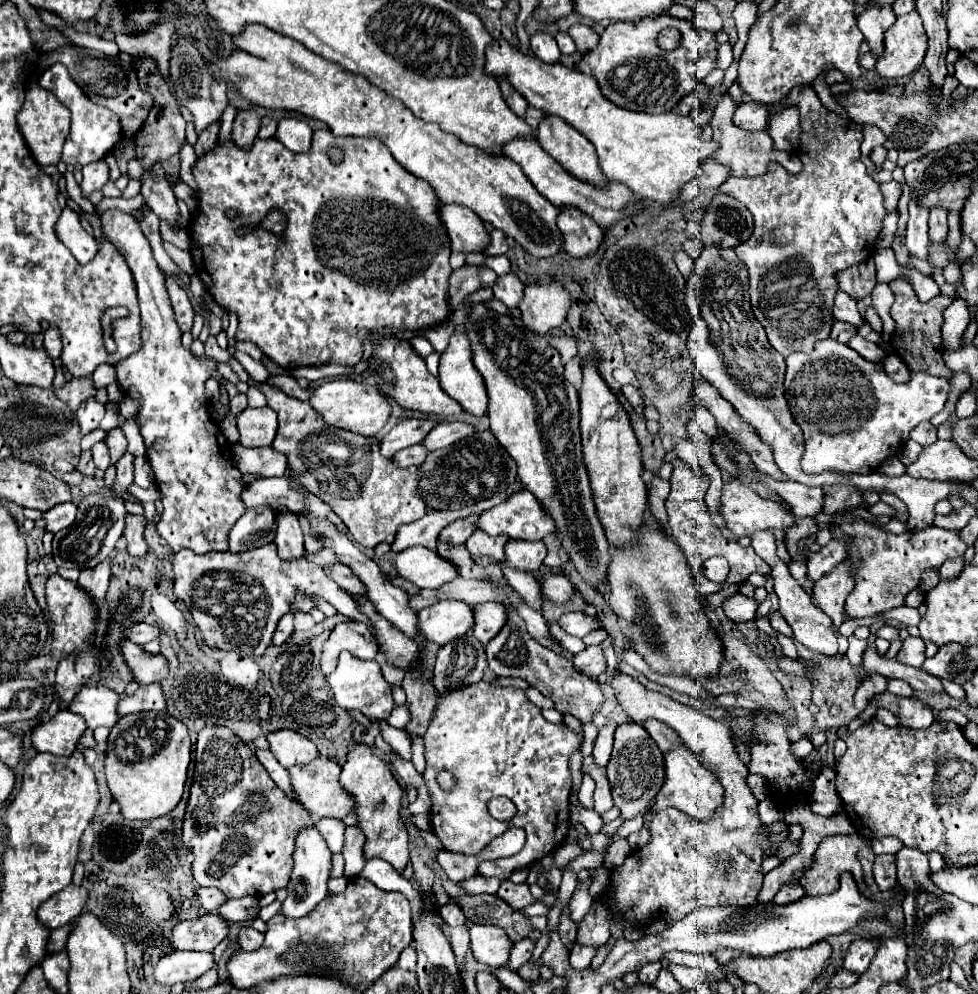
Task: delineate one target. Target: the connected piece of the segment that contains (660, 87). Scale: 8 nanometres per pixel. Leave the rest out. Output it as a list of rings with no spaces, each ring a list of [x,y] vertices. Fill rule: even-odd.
[[[668,14],[632,22],[612,22],[600,36],[598,46],[584,54],[578,70],[594,76],[604,98],[608,98],[612,104],[626,110],[662,114],[670,112],[716,68],[718,46],[720,44],[712,32],[698,30],[690,20],[672,18]],[[668,26],[680,30],[682,34],[678,48],[670,52],[658,46],[658,32]]]

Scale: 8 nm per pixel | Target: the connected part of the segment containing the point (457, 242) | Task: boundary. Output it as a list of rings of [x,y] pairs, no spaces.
[[[440,204],[438,216],[446,228],[452,250],[482,252],[488,246],[490,236],[482,220],[470,208],[460,204]]]

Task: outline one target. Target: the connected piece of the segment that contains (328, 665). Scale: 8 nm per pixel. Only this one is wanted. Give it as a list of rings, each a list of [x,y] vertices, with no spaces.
[[[364,622],[338,624],[322,648],[322,660],[320,660],[322,674],[326,676],[332,674],[338,662],[338,654],[342,650],[348,650],[352,656],[360,660],[372,660],[378,654],[376,640]]]

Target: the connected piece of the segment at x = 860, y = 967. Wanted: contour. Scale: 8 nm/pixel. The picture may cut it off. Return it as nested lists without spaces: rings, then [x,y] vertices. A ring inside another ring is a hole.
[[[864,938],[854,940],[848,948],[846,958],[844,958],[844,968],[862,974],[864,970],[868,970],[868,966],[870,966],[878,948],[880,948],[878,938],[874,938],[874,940],[864,940]]]

